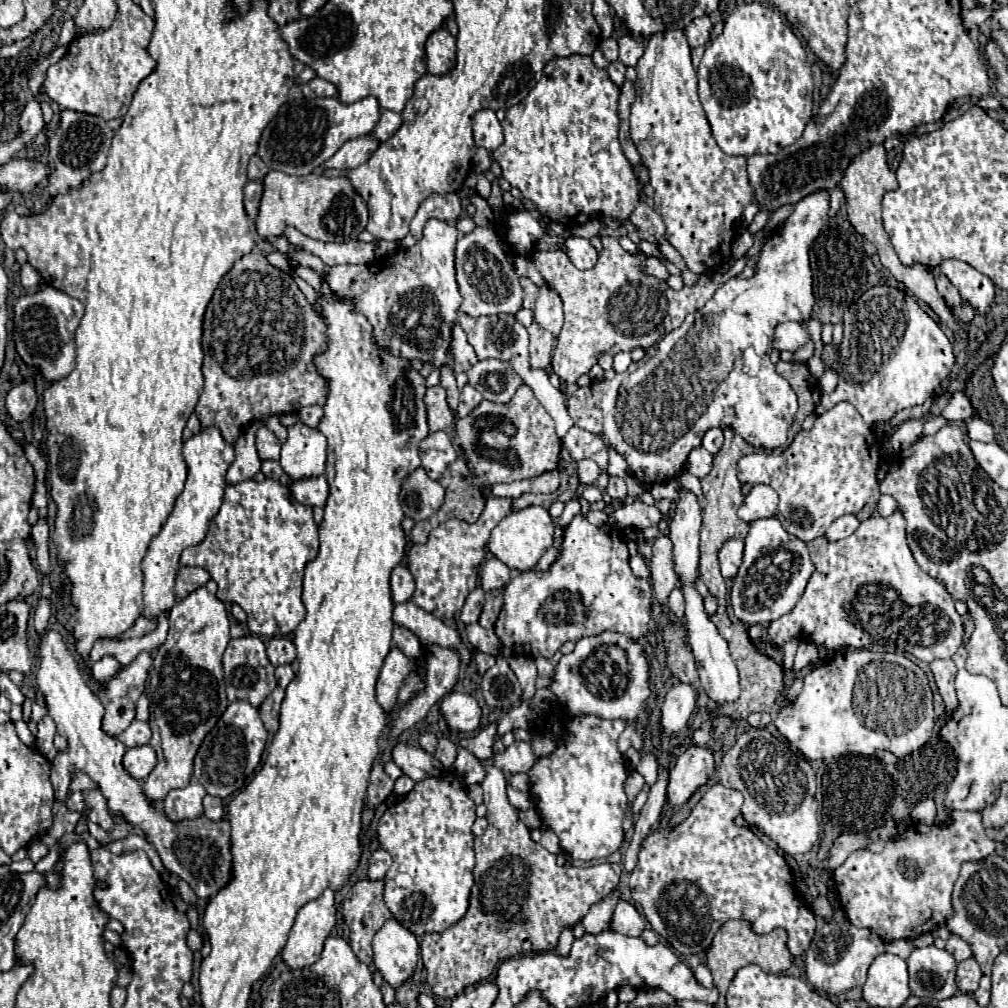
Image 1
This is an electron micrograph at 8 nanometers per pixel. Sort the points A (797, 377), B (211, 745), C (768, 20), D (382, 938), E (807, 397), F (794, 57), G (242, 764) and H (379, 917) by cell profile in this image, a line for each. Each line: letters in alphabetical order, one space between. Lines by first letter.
A E
B G
C F
D
H

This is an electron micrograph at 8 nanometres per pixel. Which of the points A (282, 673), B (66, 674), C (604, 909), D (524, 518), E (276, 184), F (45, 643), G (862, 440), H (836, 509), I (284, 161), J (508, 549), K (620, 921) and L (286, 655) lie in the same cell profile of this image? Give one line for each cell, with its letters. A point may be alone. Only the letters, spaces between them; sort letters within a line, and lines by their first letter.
A
B F
C
D J
E
G H
I
K
L

